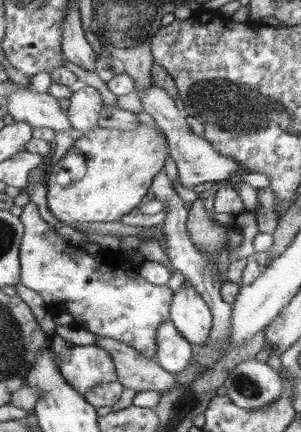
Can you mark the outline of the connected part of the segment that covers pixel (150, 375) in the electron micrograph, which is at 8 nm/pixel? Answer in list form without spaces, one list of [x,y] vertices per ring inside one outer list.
[[[96,335],[95,346],[104,349],[104,351],[112,357],[117,374],[117,381],[124,388],[130,388],[130,390],[135,390],[136,392],[154,390],[154,392],[161,393],[172,388],[174,384],[174,375],[160,367],[155,356],[152,356],[152,359],[148,359],[148,357],[144,357],[142,353],[136,352],[136,349],[126,345],[124,342],[112,338],[101,337],[100,335]]]

